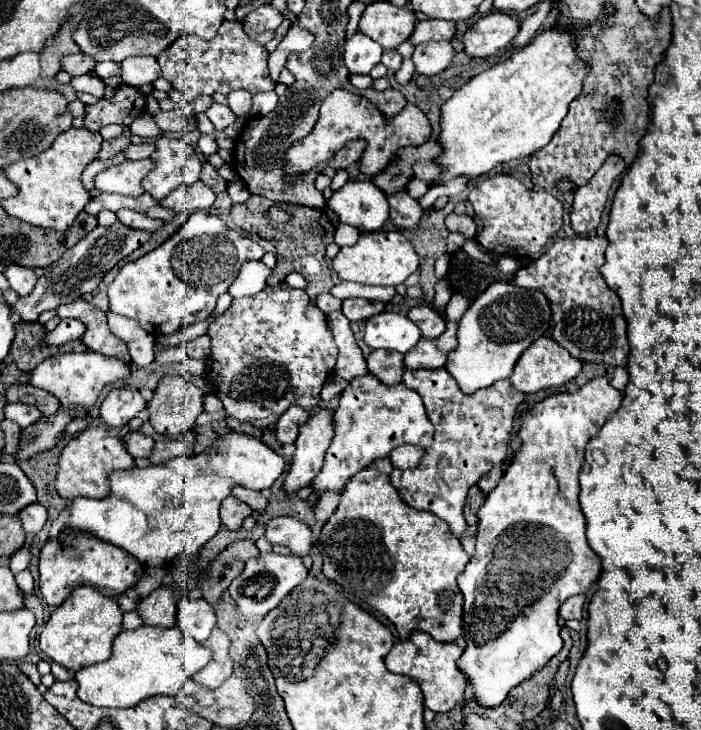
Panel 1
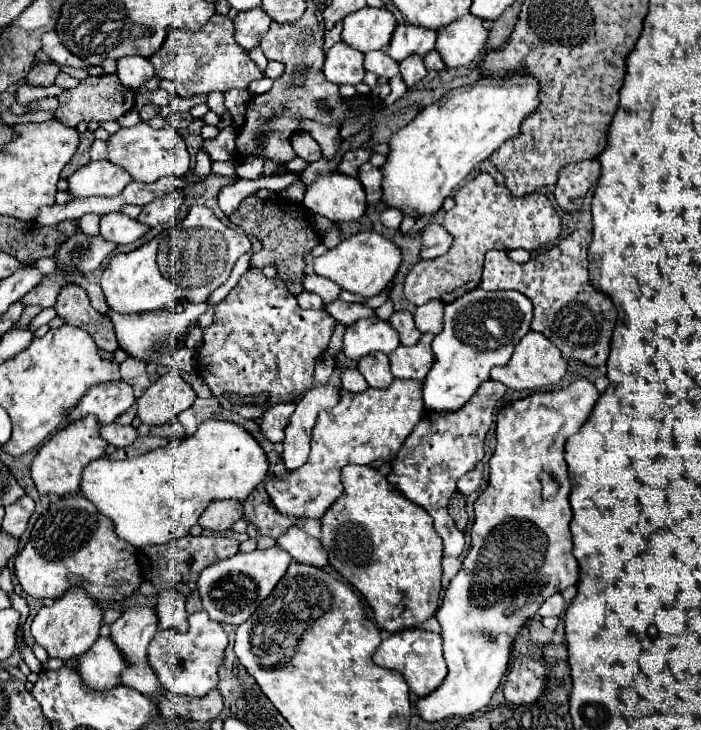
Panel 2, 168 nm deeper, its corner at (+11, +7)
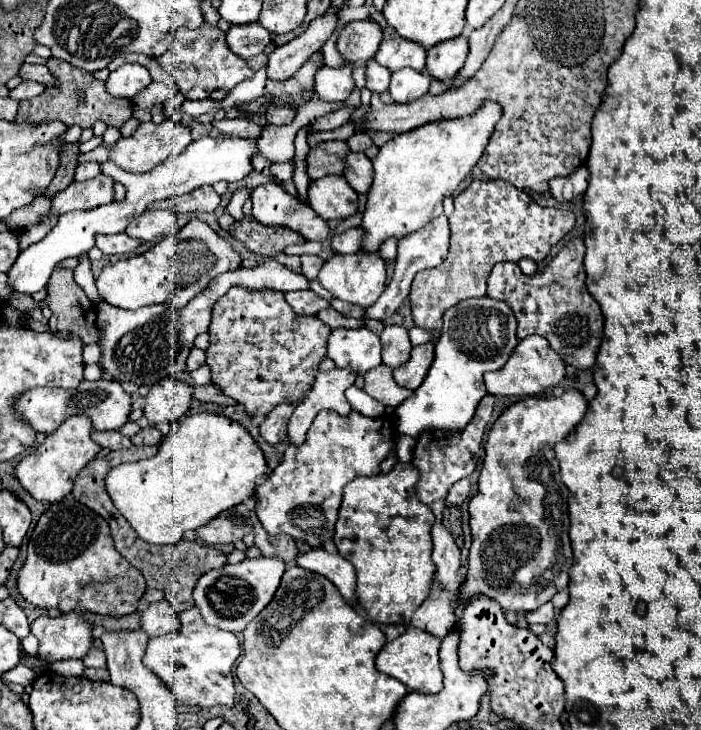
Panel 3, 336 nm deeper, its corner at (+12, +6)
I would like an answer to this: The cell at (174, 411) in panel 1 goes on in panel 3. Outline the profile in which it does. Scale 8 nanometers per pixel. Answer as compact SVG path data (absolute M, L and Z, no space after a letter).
M164 378L150 388L146 396L144 416L152 426L160 422L178 422L192 402L192 386L178 378Z

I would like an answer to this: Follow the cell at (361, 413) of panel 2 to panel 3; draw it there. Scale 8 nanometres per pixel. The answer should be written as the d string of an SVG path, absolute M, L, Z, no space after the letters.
M322 410L312 422L306 434L306 442L302 446L290 444L284 452L280 466L254 492L256 498L254 512L262 522L264 530L268 530L268 534L290 534L294 540L306 542L308 546L322 546L334 534L334 524L342 502L342 488L356 476L378 474L380 462L392 452L394 444L396 432L388 412L382 414L380 418L364 418L362 414L356 414L356 410L352 410L346 416L340 416L332 410Z

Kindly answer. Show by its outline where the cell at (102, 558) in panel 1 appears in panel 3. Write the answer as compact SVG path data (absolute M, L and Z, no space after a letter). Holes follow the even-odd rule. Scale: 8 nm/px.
M64 498L56 504L50 504L50 508L40 516L28 542L26 562L18 572L18 592L26 602L40 608L56 608L60 612L90 610L90 612L108 614L108 616L124 616L136 610L144 590L146 590L146 584L142 574L134 570L128 564L128 560L116 550L114 538L110 534L110 526L100 514L96 514L94 510L88 510L84 504L76 500ZM134 574L138 576L138 582L132 582Z

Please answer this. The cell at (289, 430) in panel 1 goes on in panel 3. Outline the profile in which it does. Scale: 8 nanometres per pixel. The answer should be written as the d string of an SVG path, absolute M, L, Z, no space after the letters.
M280 404L266 416L264 424L260 426L260 434L270 446L276 446L278 442L288 438L286 426L288 426L288 420L292 416L292 410L294 410L292 404Z

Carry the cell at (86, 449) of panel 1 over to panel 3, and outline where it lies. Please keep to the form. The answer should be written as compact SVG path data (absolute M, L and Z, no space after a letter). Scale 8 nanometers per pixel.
M72 416L60 424L60 428L54 434L48 434L46 440L22 462L16 466L16 478L20 484L32 494L36 500L46 502L60 502L66 494L72 492L74 478L78 472L100 452L100 446L92 442L92 420L80 416Z

